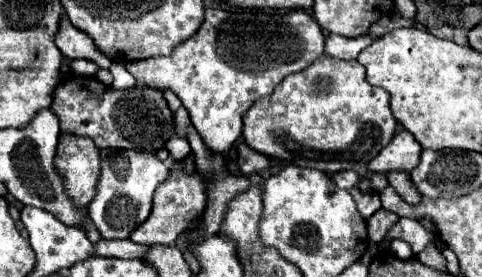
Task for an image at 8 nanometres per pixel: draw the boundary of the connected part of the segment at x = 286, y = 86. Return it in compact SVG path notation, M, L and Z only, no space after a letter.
M321 56L305 70L287 76L269 98L257 100L243 116L243 138L253 150L279 158L287 164L317 168L327 174L355 170L359 176L363 176L363 172L367 172L367 164L393 138L395 128L397 120L389 108L389 94L365 80L365 68L357 60L339 60L331 56Z

